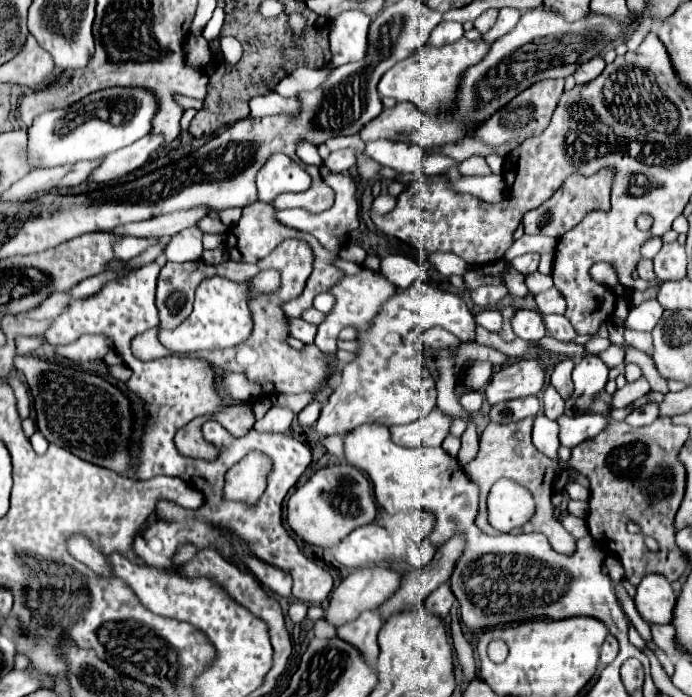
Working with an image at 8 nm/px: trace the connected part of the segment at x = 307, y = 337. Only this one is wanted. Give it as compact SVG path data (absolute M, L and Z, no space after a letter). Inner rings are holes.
M287 317L288 329L290 329L290 335L296 339L300 339L302 343L312 343L314 337L316 337L316 325L308 323L301 318Z

